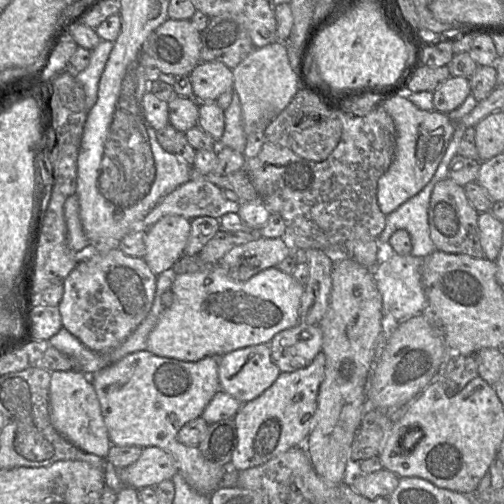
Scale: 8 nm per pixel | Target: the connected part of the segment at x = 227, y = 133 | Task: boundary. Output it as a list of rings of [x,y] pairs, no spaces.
[[[233,92],[232,101],[224,110],[224,132],[217,143],[219,147],[229,147],[240,153],[244,153],[247,135],[244,132],[241,116],[241,104],[239,96]]]

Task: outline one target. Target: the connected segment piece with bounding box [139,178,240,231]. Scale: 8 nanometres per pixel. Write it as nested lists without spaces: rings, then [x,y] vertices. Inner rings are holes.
[[[192,178],[164,197],[144,218],[139,230],[148,230],[159,219],[178,215],[192,220],[201,216],[221,218],[227,213],[237,213],[240,203],[228,200],[218,186]]]

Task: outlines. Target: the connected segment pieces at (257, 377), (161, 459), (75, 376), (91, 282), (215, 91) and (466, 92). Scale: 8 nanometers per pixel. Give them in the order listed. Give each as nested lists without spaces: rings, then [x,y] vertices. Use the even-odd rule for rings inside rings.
[[[258,344],[237,349],[218,358],[218,378],[220,389],[241,403],[260,396],[268,389],[281,373],[273,362],[269,344]]]
[[[158,447],[142,448],[135,463],[118,470],[122,484],[137,490],[146,486],[155,487],[178,473],[173,457]]]
[[[79,370],[51,372],[49,411],[50,422],[60,435],[82,451],[106,459],[111,442],[96,391],[88,375]]]
[[[89,249],[63,282],[64,294],[58,305],[62,326],[90,350],[109,352],[120,346],[147,317],[156,296],[156,286],[157,275],[143,258],[128,256],[119,249],[107,253],[93,253]]]
[[[200,62],[189,74],[197,101],[215,102],[226,91],[233,91],[232,70],[221,62]]]
[[[450,76],[433,91],[434,110],[449,113],[457,109],[470,94],[469,79]]]

